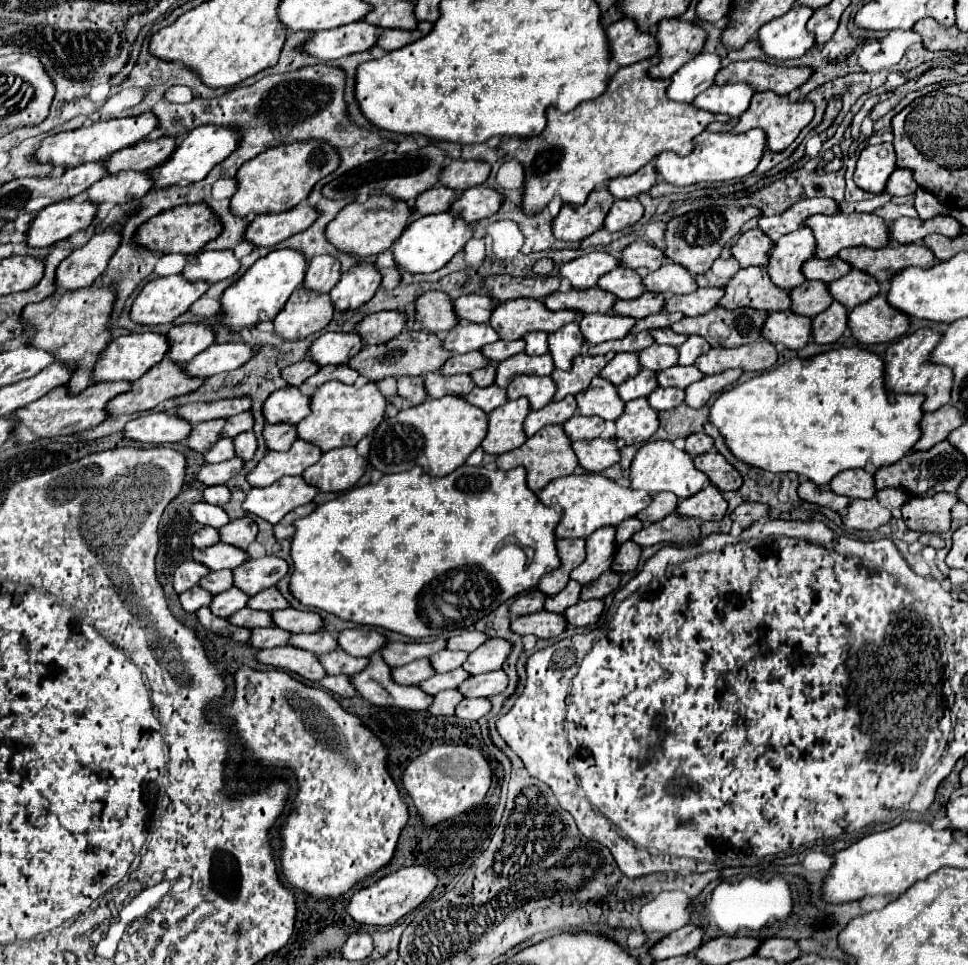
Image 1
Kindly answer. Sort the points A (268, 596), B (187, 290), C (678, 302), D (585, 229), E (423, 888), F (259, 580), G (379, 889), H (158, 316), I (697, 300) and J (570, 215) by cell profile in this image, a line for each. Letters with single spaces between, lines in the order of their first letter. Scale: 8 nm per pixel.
A
B H
C I
D J
E G
F

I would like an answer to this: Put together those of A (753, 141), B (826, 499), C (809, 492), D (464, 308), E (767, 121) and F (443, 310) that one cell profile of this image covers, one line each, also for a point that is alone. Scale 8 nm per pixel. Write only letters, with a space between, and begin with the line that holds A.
A
B C
D
E
F

